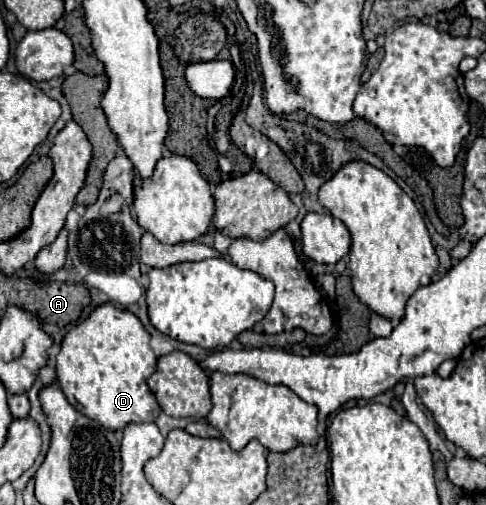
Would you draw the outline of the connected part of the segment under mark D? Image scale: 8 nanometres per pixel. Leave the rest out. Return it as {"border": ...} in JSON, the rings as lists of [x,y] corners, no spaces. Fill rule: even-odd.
{"border":[[[106,303],[92,311],[92,315],[72,327],[64,341],[62,349],[56,357],[56,373],[58,373],[58,385],[64,391],[70,405],[74,405],[82,415],[96,419],[102,427],[110,431],[124,429],[128,423],[148,423],[156,421],[160,415],[160,405],[152,391],[146,385],[146,379],[156,371],[158,357],[150,349],[150,335],[140,323],[140,319],[128,311],[118,311],[112,303]]]}

